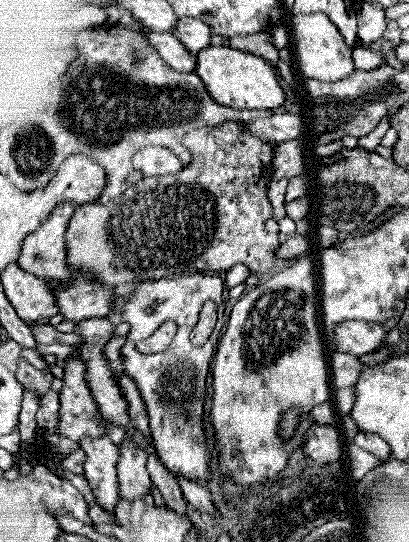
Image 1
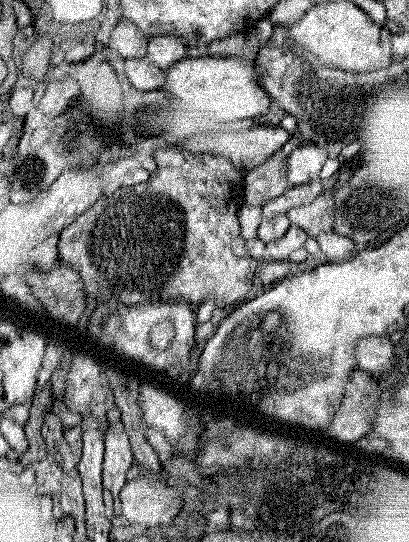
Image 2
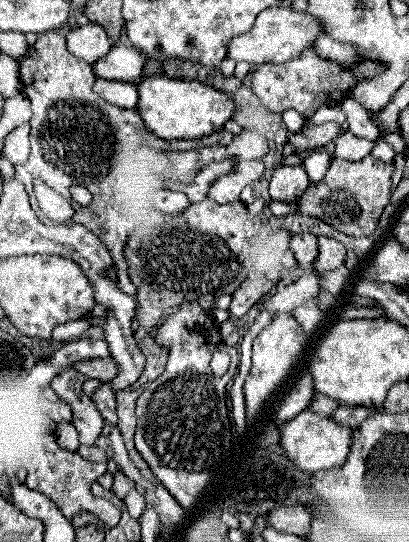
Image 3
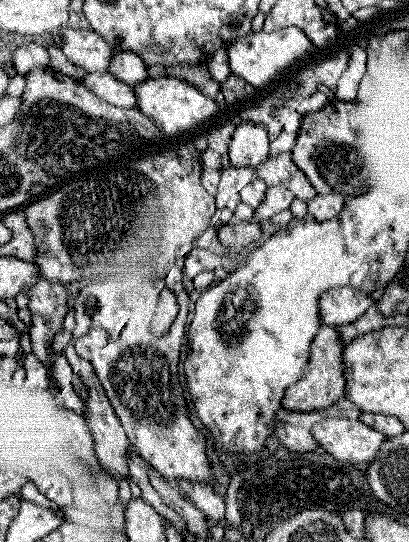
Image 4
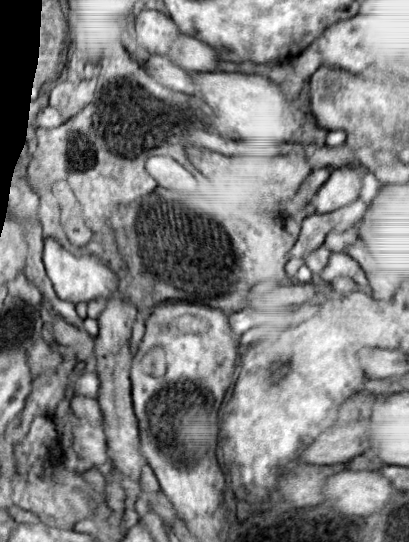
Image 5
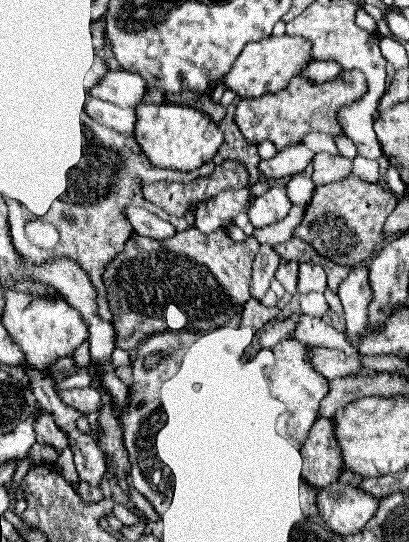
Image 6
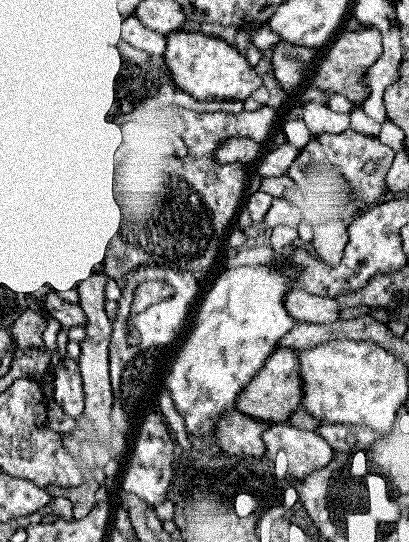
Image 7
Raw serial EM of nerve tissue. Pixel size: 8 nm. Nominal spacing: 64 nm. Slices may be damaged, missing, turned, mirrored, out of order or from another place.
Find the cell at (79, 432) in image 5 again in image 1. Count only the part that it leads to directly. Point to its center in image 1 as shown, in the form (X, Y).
(100, 452)

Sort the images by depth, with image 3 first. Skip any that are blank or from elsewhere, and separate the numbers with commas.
3, 6, 7, 5, 4, 1, 2

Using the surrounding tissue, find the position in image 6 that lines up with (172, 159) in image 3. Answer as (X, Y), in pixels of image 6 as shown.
(162, 190)

